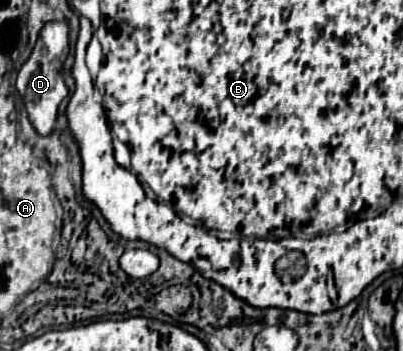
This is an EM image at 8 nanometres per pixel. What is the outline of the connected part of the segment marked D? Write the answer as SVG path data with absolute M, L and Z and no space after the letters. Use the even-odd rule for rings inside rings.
M68 20L46 22L44 28L40 30L40 36L36 40L36 46L34 46L30 58L18 70L16 88L18 88L20 96L22 96L22 100L26 102L26 110L28 110L30 122L34 124L38 134L42 134L42 136L52 132L52 128L56 124L58 106L68 96L68 88L64 84L64 78L62 78L62 62L66 60L68 48L70 48L68 34L70 34Z

